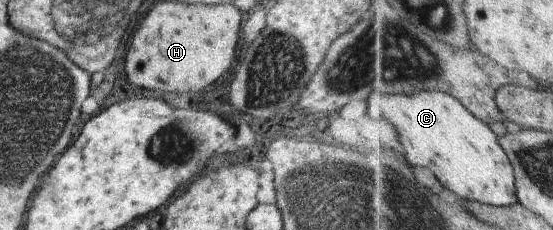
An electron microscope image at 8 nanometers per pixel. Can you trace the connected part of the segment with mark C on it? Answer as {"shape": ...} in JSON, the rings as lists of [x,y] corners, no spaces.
{"shape":[[[382,89],[382,93],[374,91],[365,97],[364,112],[370,119],[386,119],[390,124],[394,124],[395,130],[398,131],[399,150],[406,153],[404,157],[410,161],[410,165],[434,171],[434,175],[444,187],[464,200],[473,199],[483,204],[502,207],[513,206],[519,201],[515,169],[502,147],[500,138],[485,121],[474,115],[465,104],[460,103],[457,97],[452,97],[450,92],[442,90],[416,90],[412,95],[396,95],[394,92],[386,95],[384,91],[386,89]]]}

